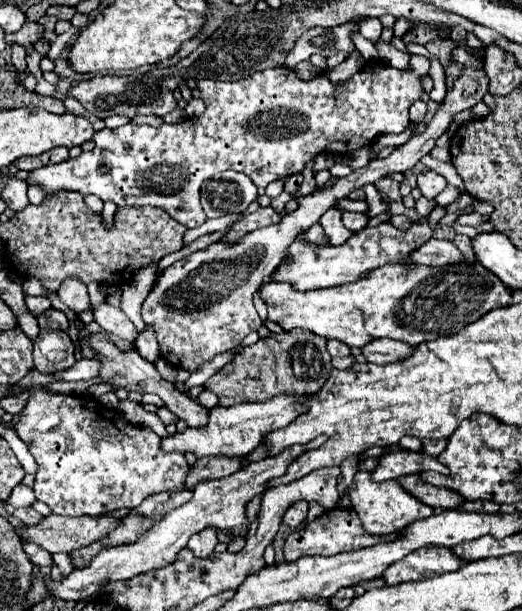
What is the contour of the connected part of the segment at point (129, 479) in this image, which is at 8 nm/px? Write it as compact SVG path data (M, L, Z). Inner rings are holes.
M28 385L30 397L22 411L22 425L16 425L18 437L28 445L32 457L38 463L34 493L36 499L46 503L56 515L88 515L98 517L122 507L138 507L148 495L164 491L184 491L188 463L182 453L164 453L160 449L160 437L148 427L136 427L128 423L114 409L106 409L98 399L88 395L74 397L62 393L50 393L44 385Z

